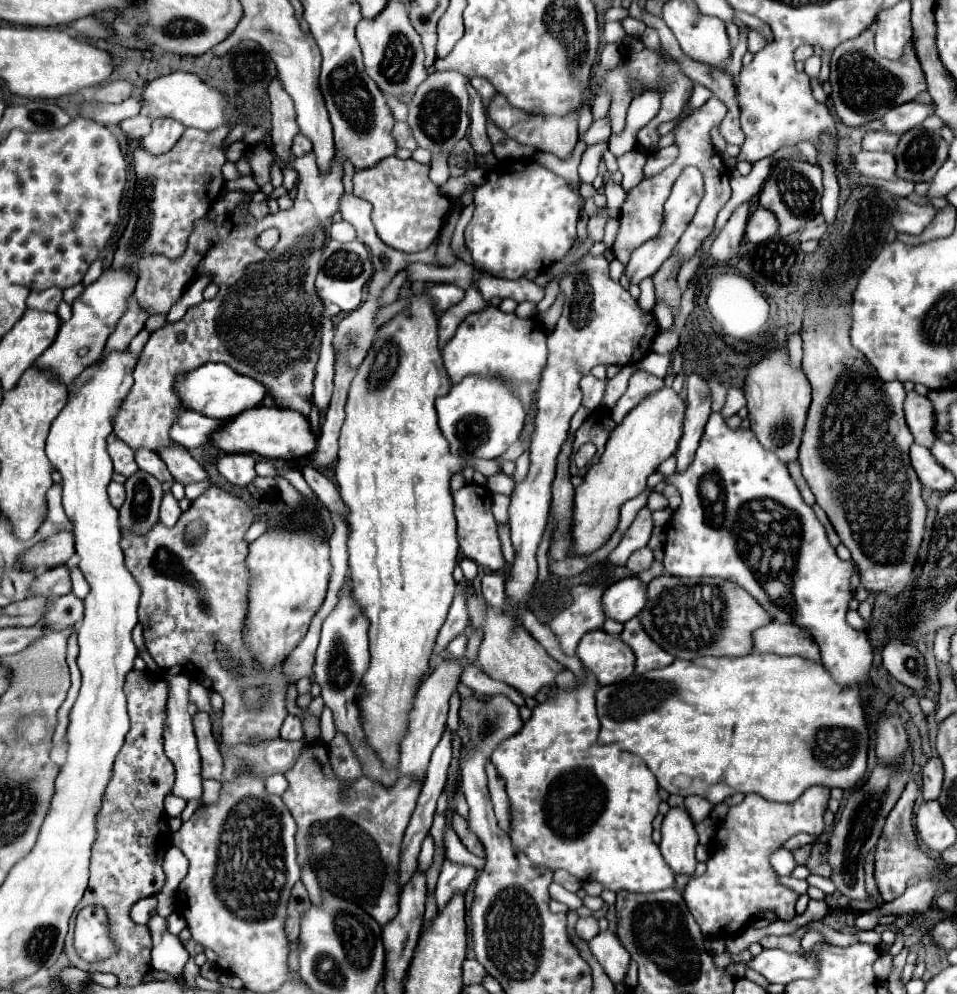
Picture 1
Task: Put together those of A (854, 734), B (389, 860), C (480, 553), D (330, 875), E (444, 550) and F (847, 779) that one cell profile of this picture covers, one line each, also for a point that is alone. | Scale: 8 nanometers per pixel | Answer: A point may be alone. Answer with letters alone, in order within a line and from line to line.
A F
B D
C
E

